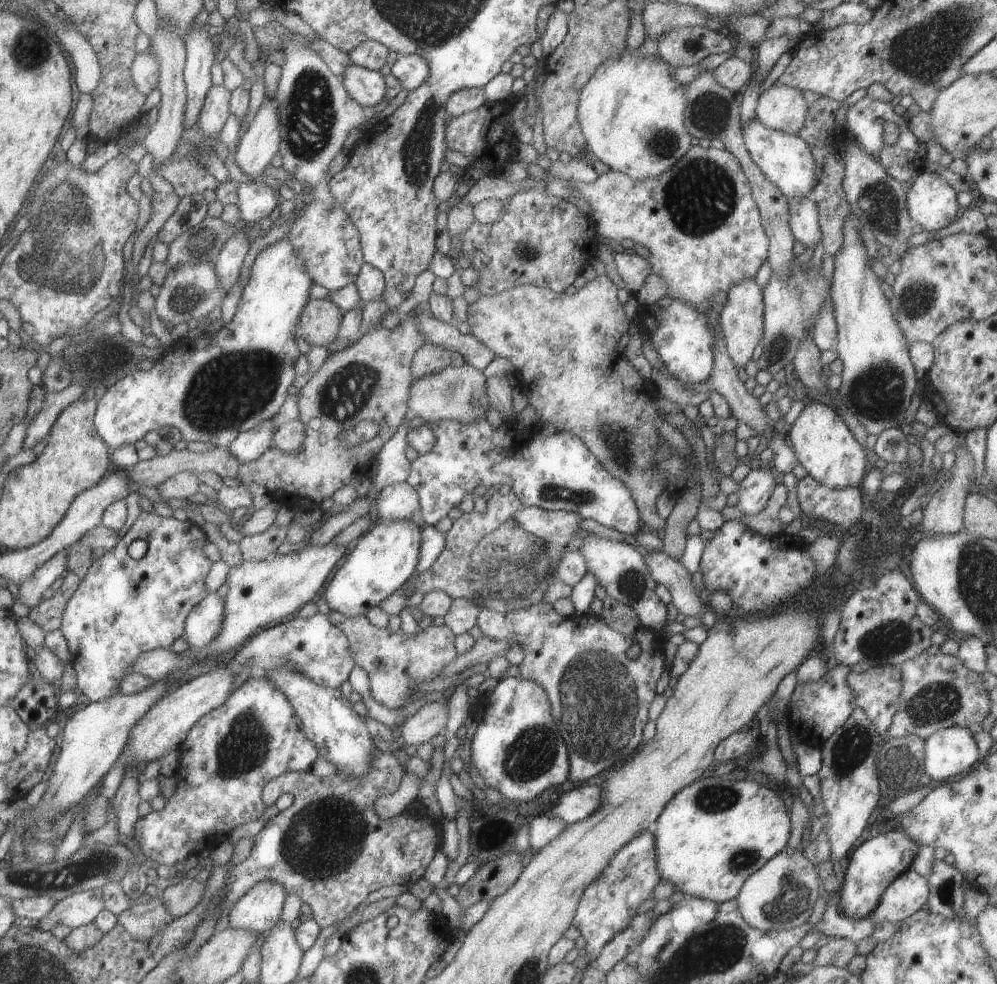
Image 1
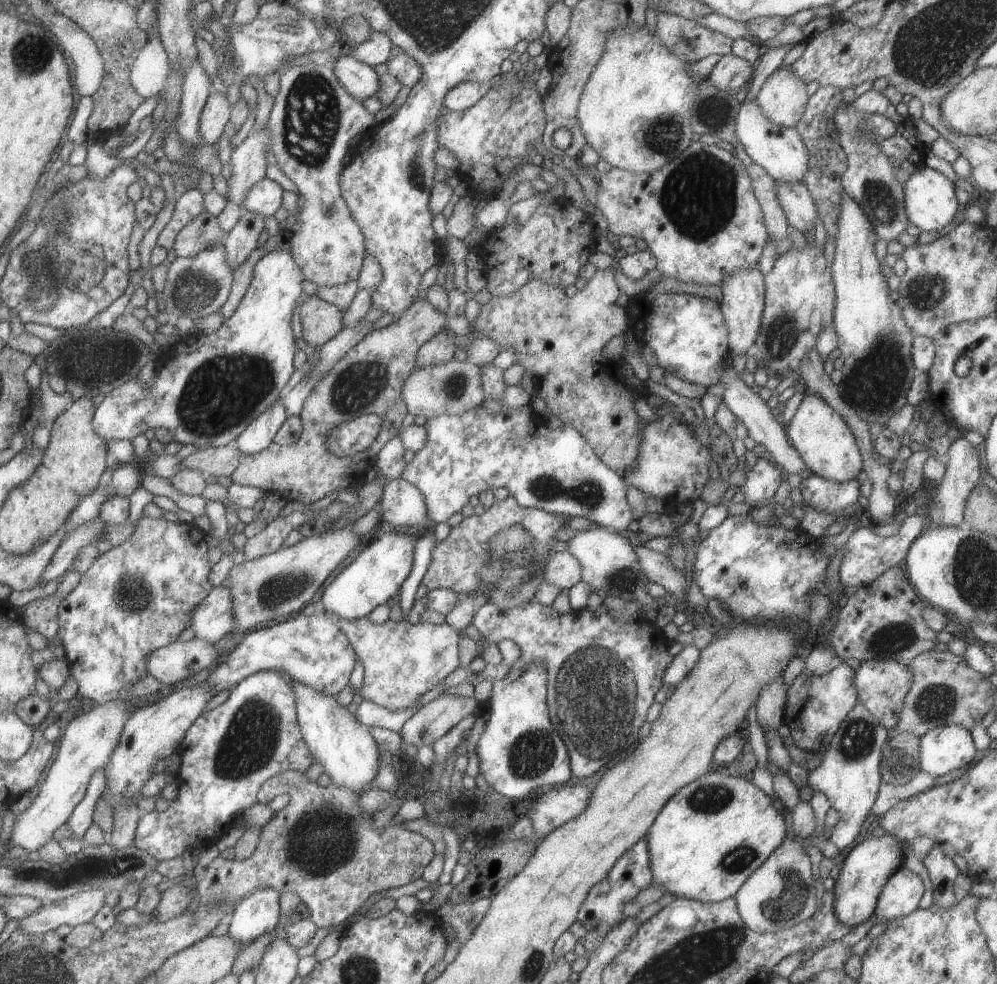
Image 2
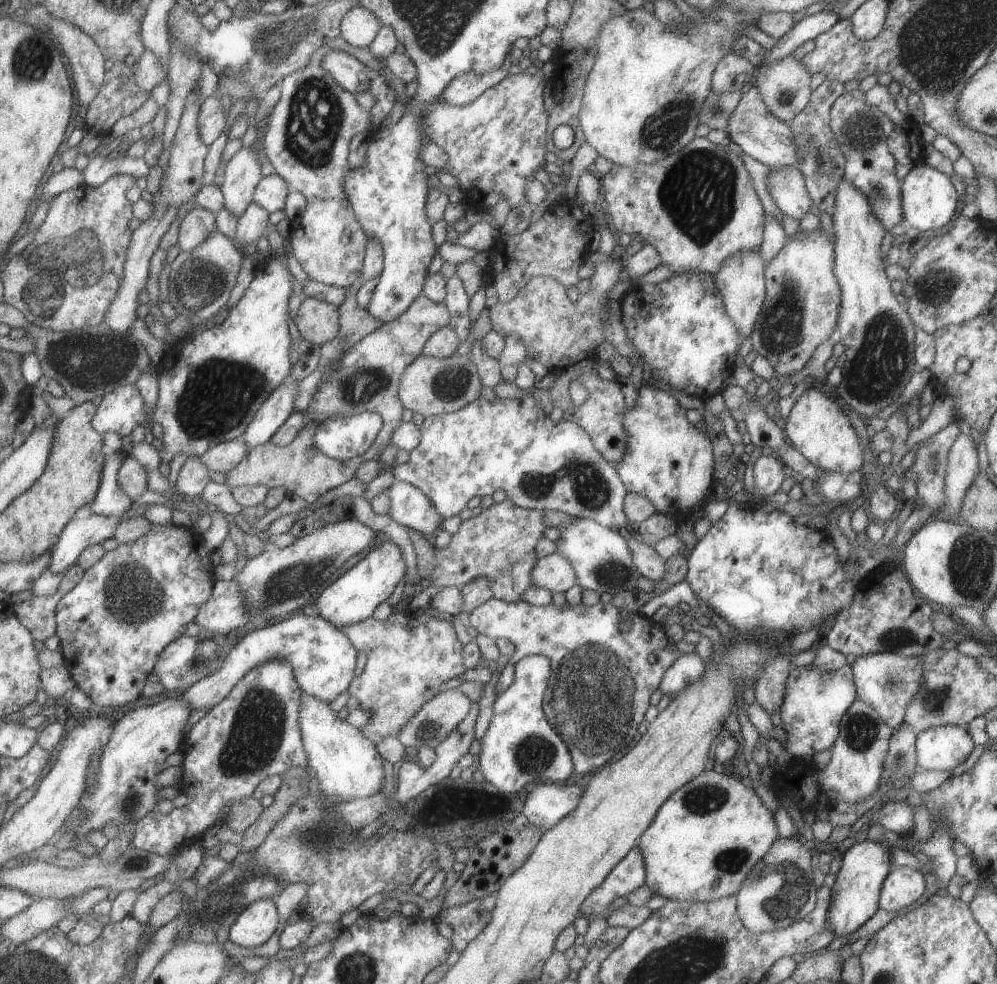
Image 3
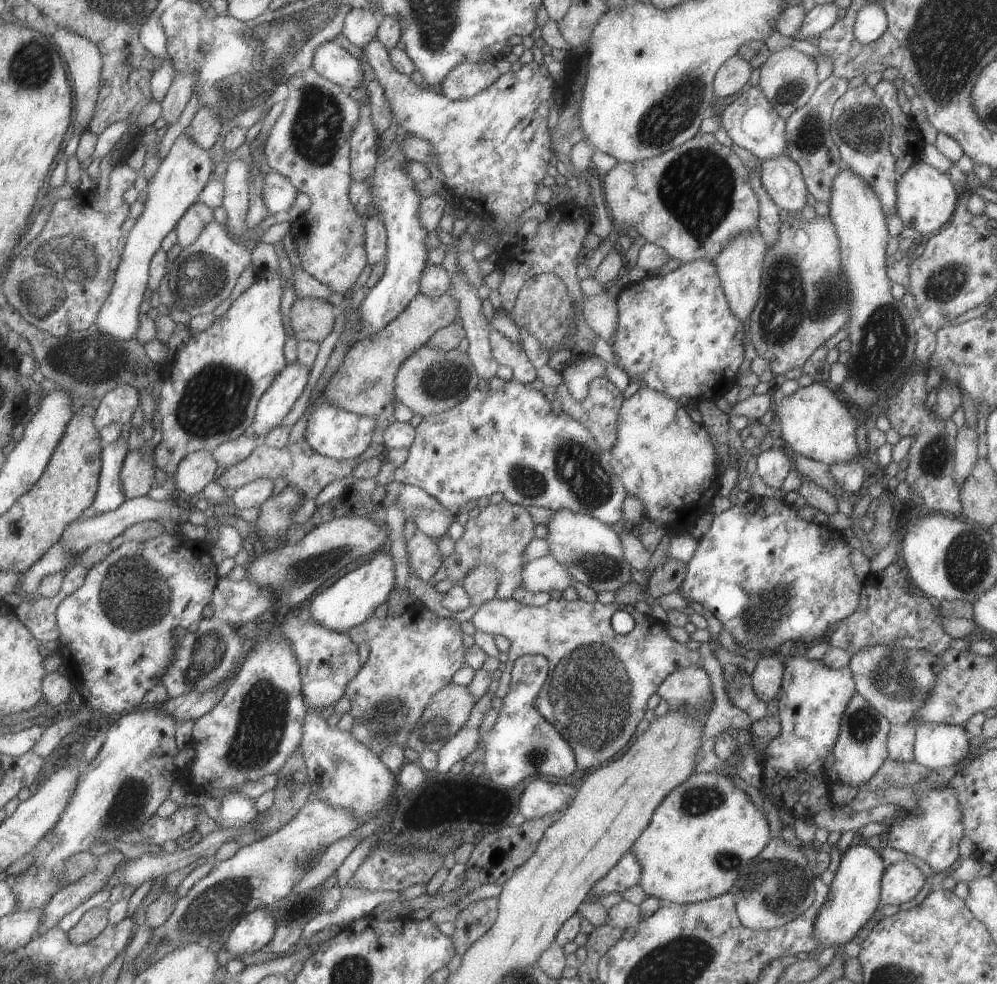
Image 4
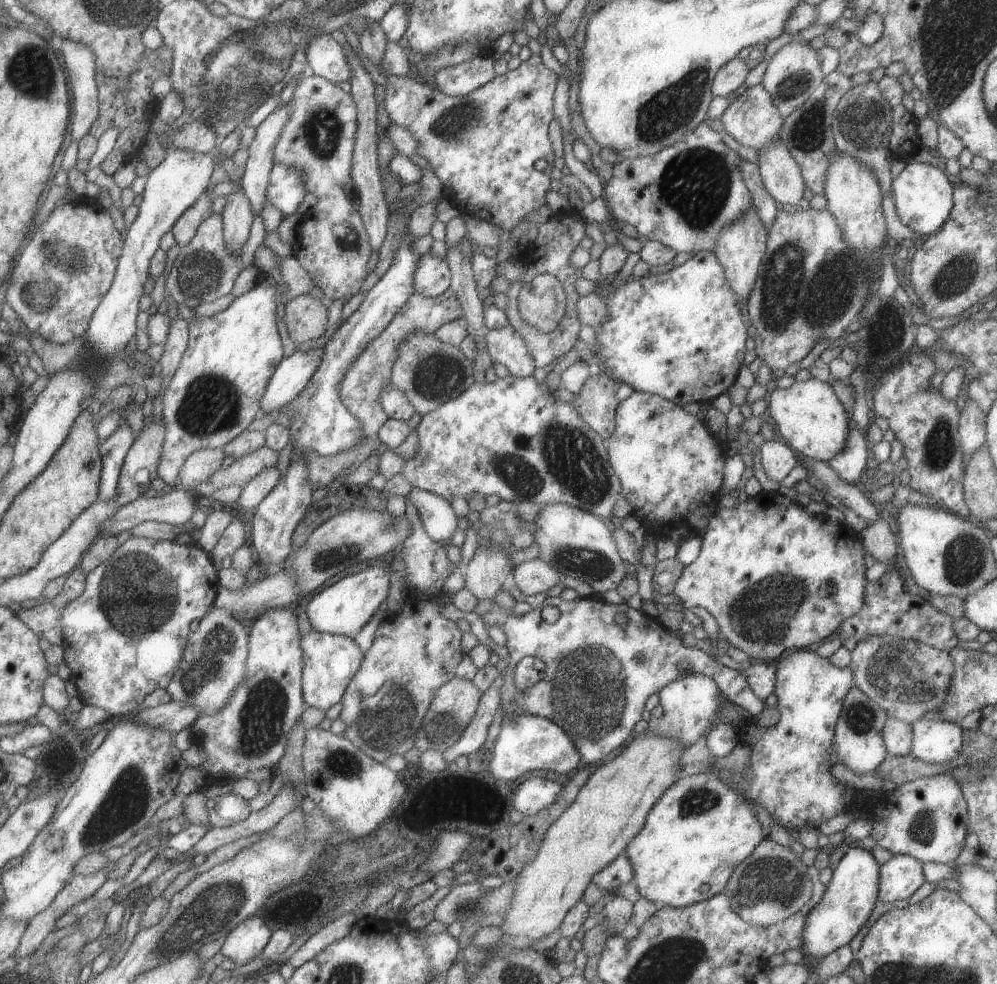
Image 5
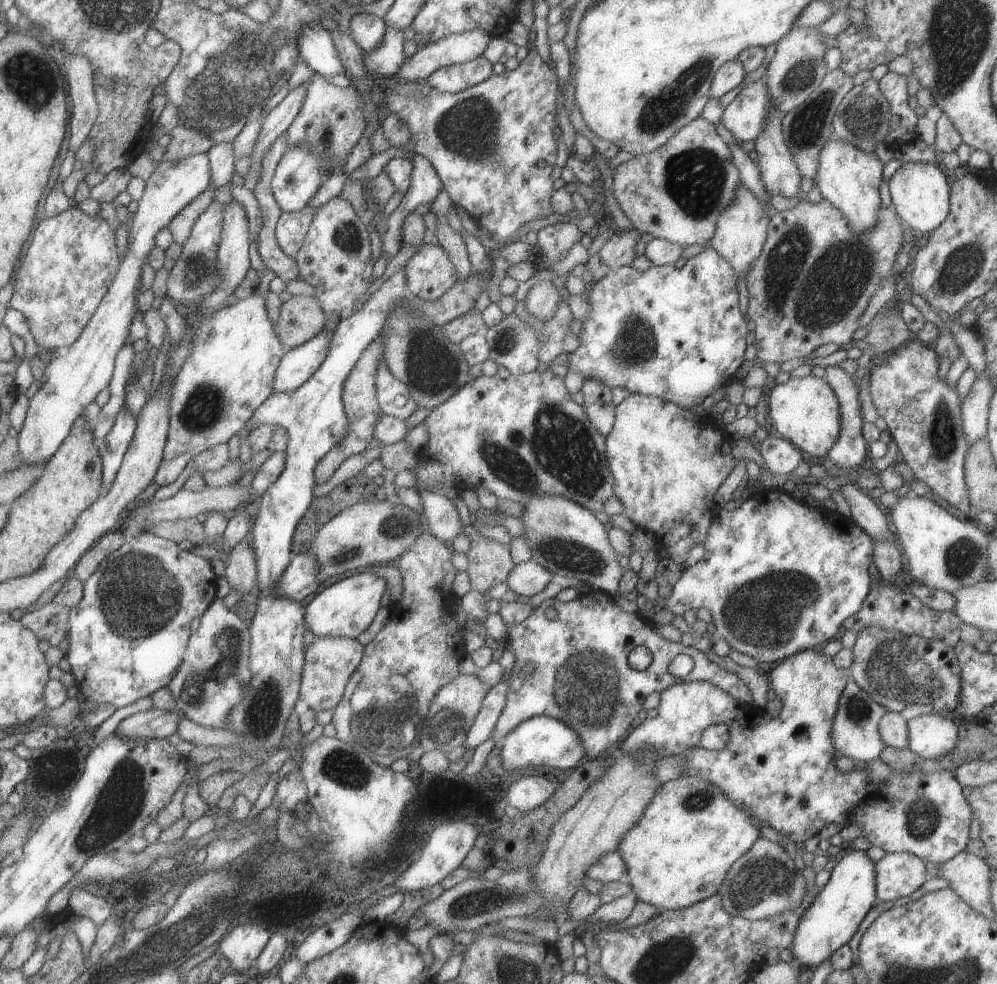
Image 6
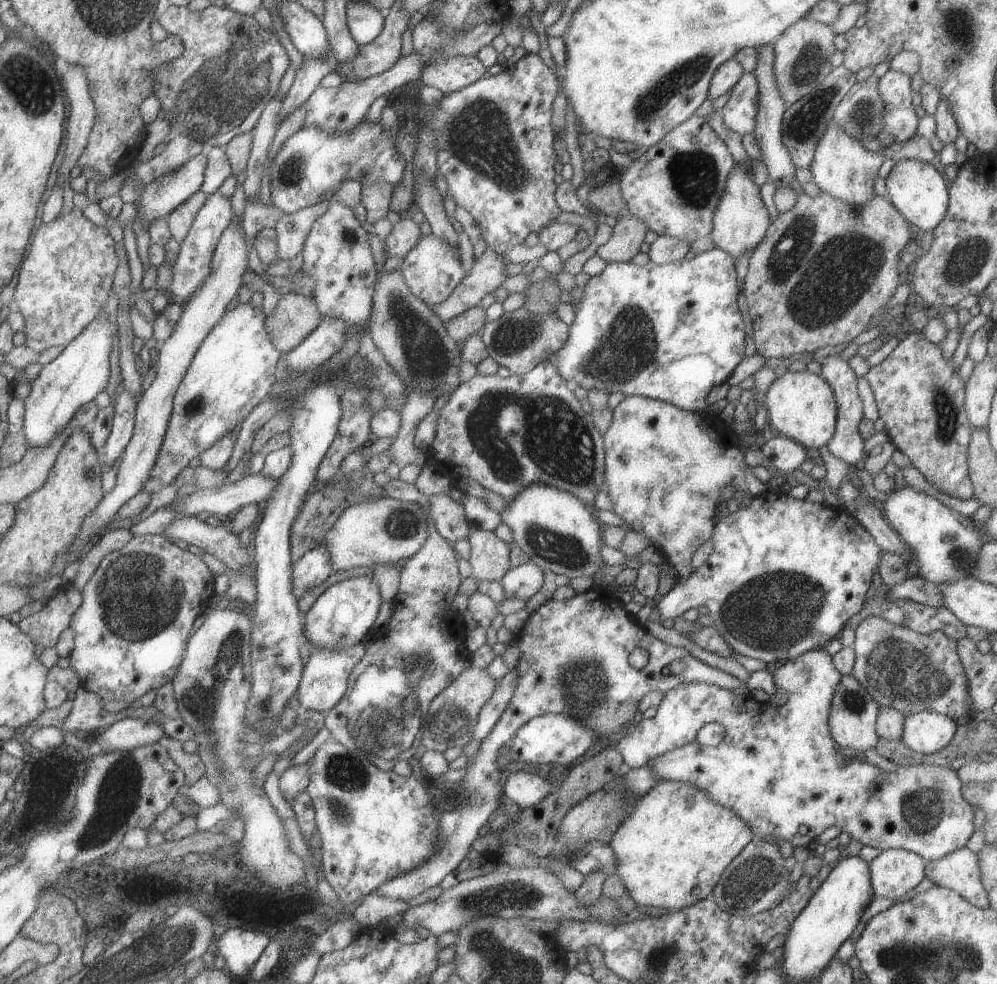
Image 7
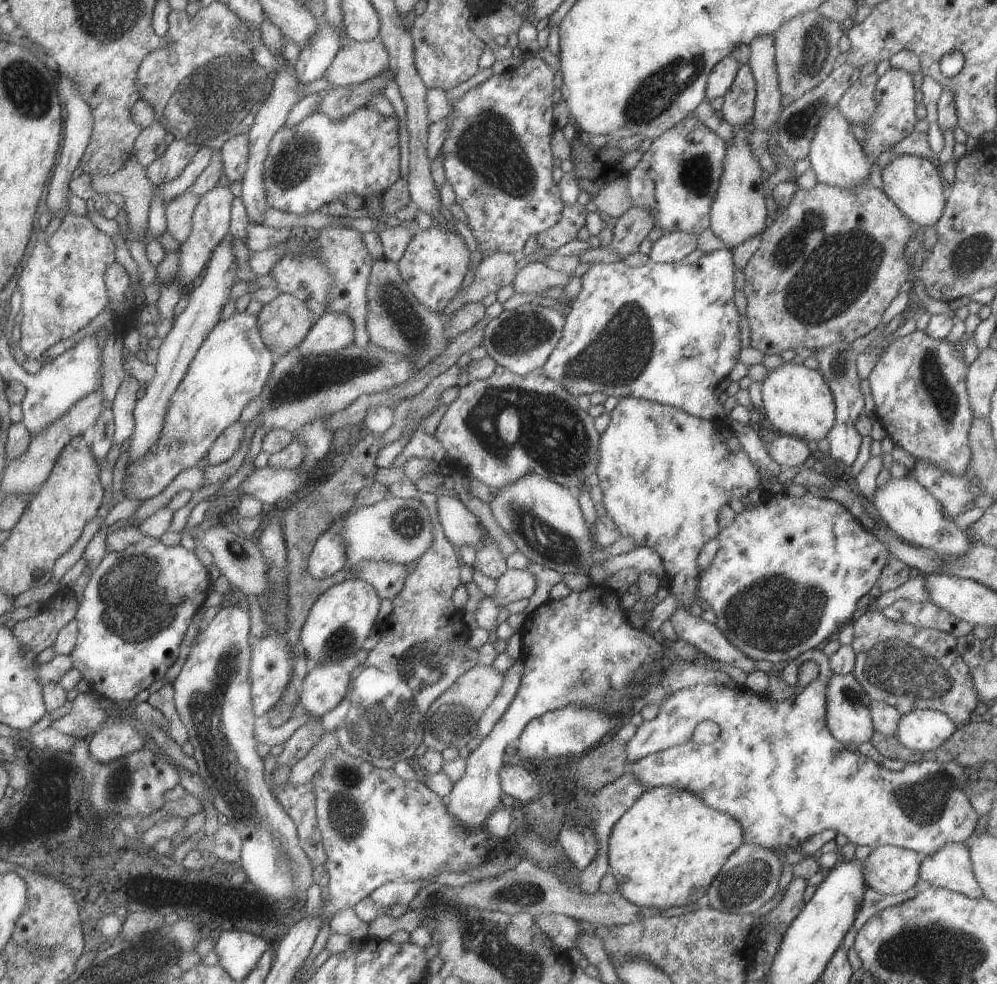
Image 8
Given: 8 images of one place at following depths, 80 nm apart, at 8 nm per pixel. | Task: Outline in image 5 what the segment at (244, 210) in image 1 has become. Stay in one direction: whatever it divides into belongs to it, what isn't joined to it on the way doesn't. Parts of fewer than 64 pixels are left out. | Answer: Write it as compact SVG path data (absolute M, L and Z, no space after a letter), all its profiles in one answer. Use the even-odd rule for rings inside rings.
M273 163L268 174L266 197L283 216L295 213L306 193L299 170L283 163Z

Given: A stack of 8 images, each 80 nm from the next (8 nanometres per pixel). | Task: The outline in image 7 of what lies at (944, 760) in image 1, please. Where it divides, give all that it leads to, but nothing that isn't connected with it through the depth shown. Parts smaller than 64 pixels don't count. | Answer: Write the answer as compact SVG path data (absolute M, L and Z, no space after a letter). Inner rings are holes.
M919 711L904 717L900 740L916 753L931 755L948 744L956 728L947 715Z

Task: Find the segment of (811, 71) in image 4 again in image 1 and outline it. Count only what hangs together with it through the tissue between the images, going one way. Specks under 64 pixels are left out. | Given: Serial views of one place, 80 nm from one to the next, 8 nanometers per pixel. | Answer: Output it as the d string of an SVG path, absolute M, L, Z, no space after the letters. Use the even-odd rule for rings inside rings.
M773 83L758 96L754 118L767 128L798 134L807 114L803 93L783 83Z

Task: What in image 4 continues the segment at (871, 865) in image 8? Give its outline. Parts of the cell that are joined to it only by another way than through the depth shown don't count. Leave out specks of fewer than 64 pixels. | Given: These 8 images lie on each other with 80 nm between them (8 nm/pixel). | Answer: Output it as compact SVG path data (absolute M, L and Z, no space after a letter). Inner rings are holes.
M898 861L883 869L880 880L880 904L905 907L924 886L923 873L910 861Z

